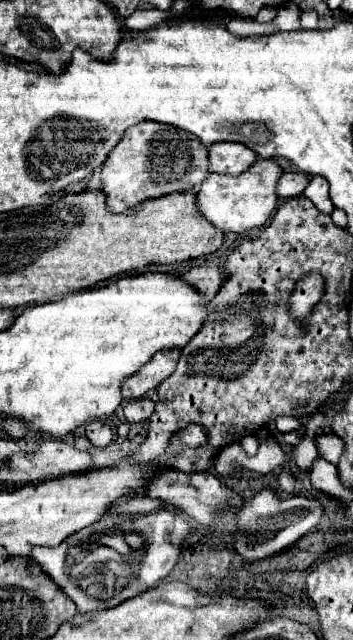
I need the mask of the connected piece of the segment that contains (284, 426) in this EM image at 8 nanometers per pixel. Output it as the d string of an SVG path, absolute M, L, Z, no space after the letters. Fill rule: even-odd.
M282 416L282 420L276 420L276 430L278 432L294 432L300 426L302 426L300 420L290 420L290 416Z

